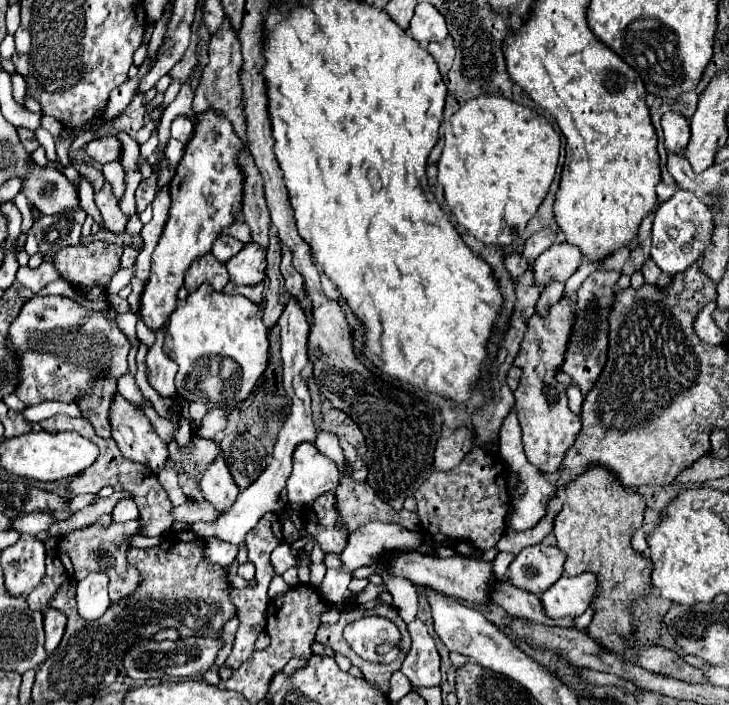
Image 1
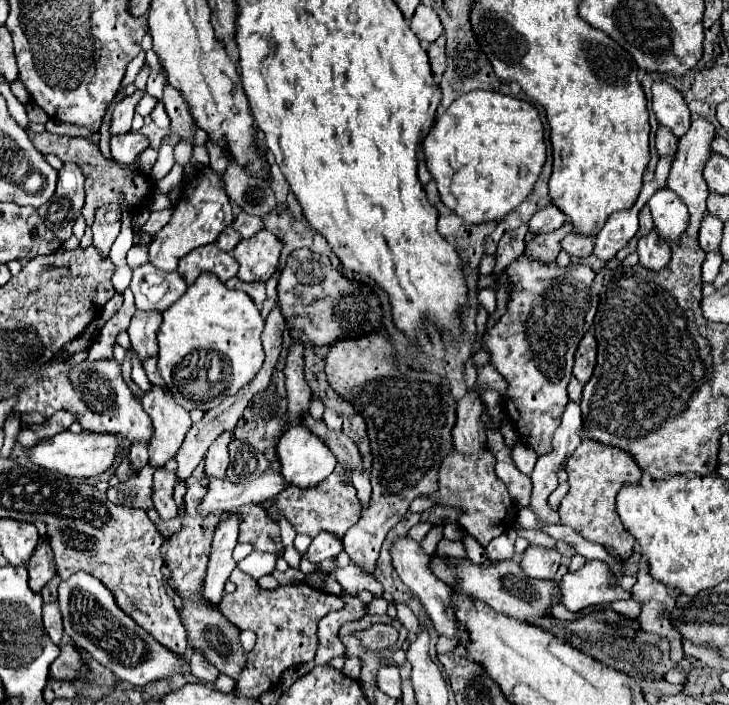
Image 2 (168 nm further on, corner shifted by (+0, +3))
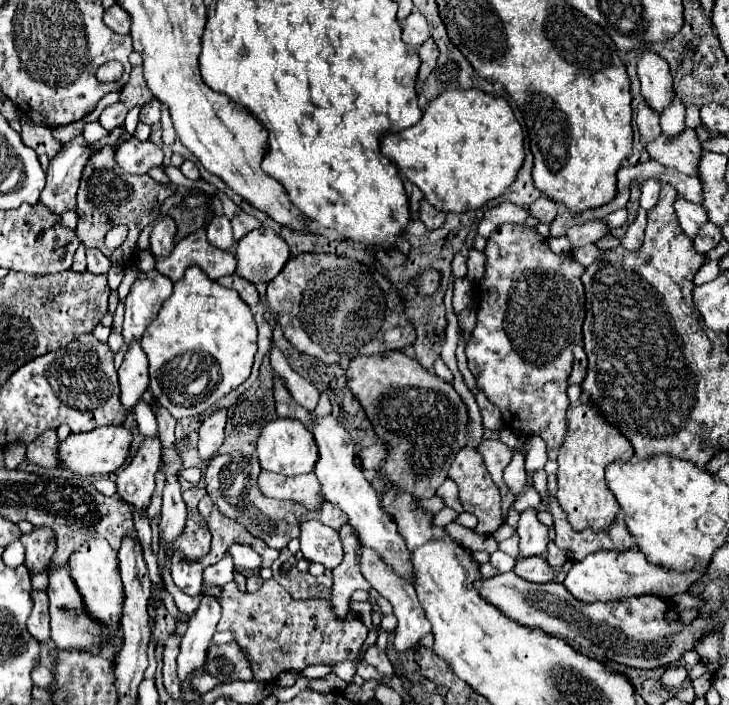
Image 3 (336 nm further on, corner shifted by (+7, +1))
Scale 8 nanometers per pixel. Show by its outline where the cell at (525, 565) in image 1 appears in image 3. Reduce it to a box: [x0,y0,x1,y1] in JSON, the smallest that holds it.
[514,555,556,583]

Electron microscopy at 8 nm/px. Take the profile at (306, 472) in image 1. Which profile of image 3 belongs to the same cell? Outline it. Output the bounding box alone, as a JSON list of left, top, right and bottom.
[256,419,318,475]

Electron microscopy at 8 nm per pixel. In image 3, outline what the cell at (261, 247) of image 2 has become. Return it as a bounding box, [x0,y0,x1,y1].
[236,229,290,283]

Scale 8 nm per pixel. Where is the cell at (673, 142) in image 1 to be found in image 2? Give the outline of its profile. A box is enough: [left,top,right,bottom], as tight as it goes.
[651,79,691,137]

